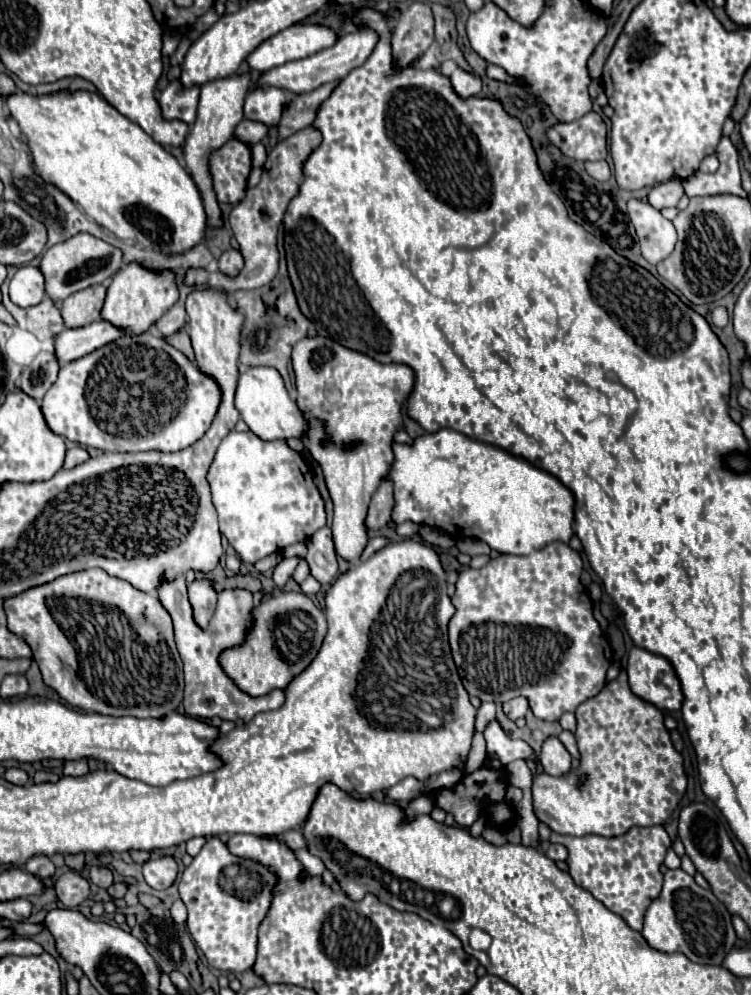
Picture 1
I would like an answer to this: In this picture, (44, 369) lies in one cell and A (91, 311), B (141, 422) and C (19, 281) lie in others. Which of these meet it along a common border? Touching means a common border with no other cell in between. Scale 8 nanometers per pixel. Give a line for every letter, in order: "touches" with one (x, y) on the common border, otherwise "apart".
A: apart
B: touches (50, 385)
C: apart

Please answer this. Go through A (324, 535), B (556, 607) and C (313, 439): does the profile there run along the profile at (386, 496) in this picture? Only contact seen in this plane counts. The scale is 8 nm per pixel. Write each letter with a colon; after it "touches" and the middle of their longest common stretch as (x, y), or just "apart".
A: apart
B: apart
C: touches (369, 504)

